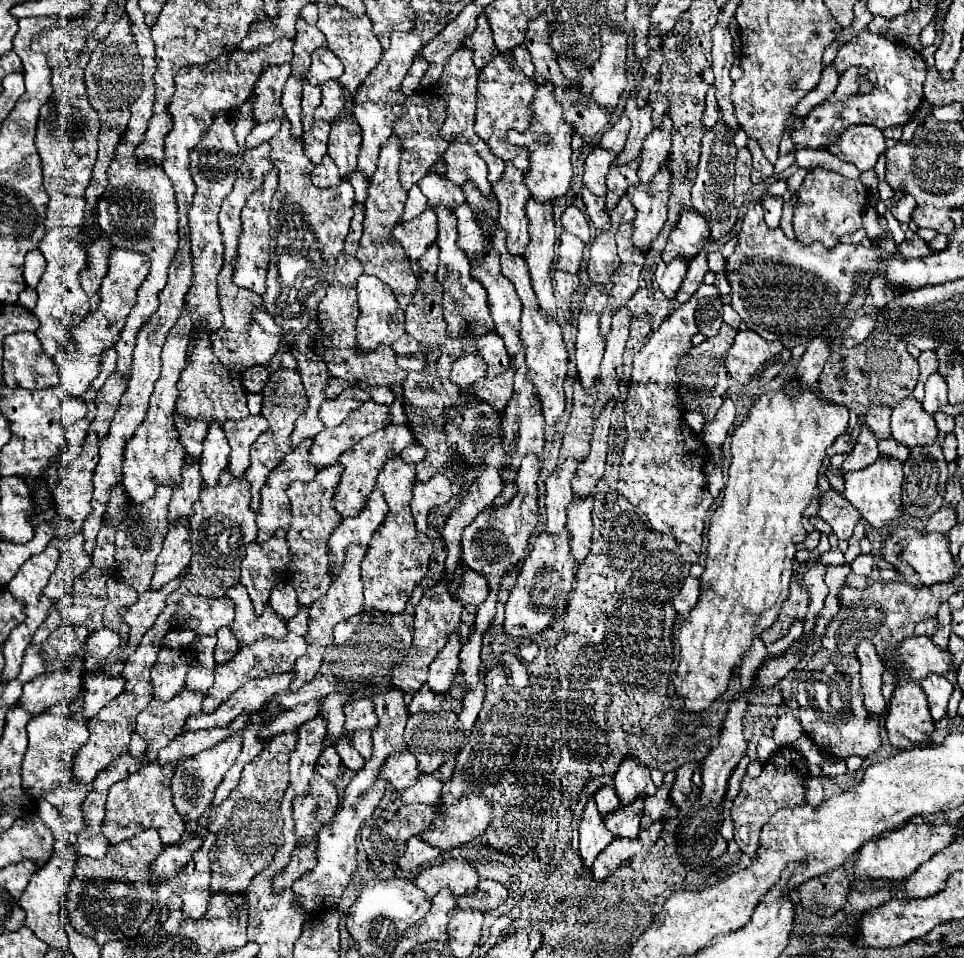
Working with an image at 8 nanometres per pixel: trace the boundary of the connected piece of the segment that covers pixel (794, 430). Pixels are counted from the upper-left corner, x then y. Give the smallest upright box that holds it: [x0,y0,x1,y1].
[673,388,849,714]

